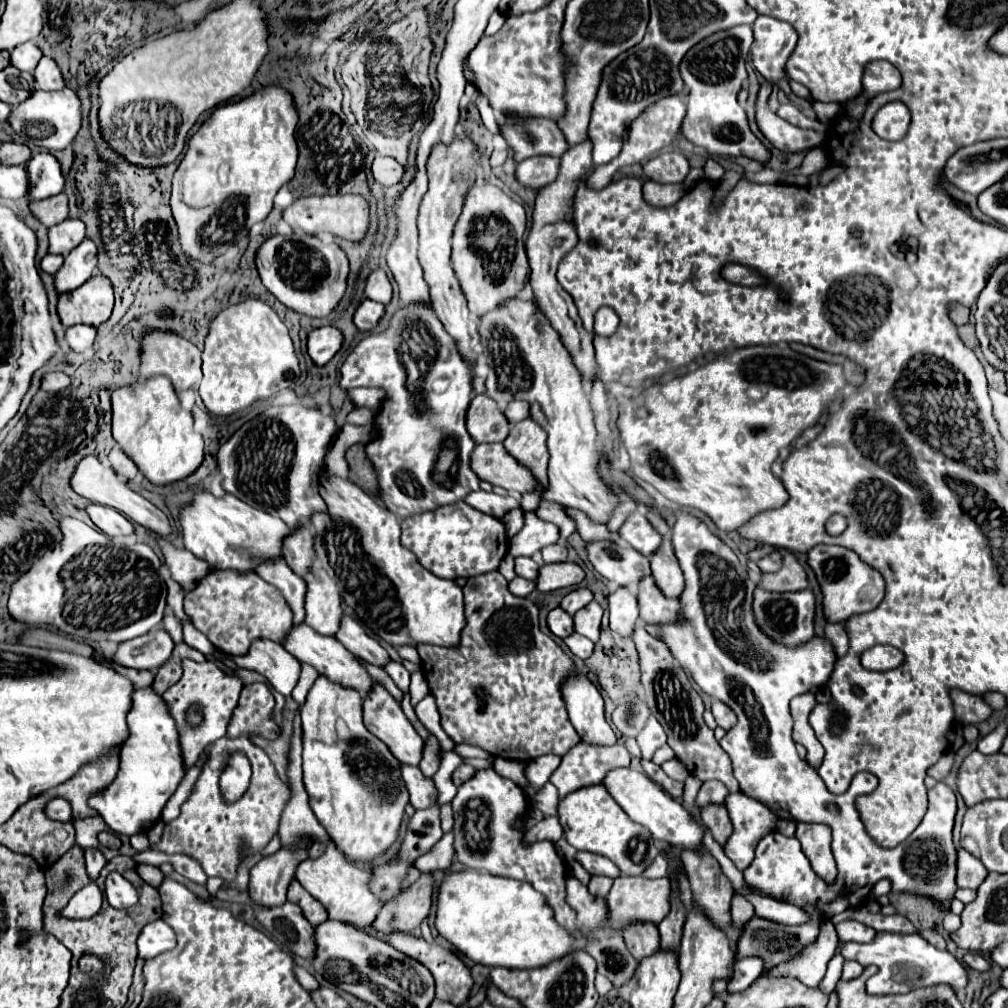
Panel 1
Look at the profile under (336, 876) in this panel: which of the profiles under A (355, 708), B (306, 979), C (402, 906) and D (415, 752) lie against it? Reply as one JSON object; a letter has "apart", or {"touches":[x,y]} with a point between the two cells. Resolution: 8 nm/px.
{"A":{"touches":[344,853]},"B":"apart","C":{"touches":[377,913]},"D":"apart"}

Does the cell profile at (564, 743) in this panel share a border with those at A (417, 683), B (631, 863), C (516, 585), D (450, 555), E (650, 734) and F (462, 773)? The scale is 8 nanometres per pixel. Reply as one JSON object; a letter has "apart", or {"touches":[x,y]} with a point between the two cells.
{"A":{"touches":[426,681]},"B":"apart","C":{"touches":[514,594]},"D":{"touches":[481,574]},"E":"apart","F":"apart"}

